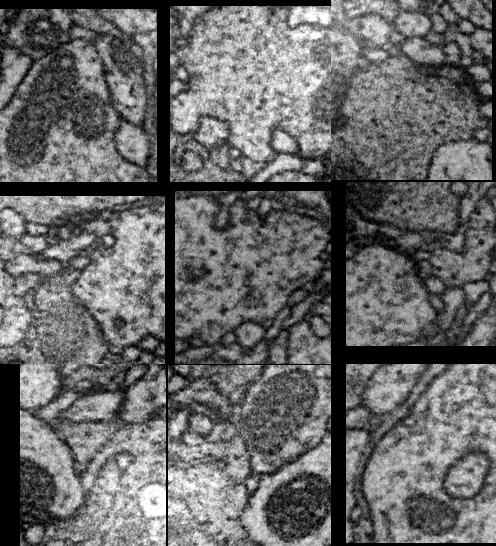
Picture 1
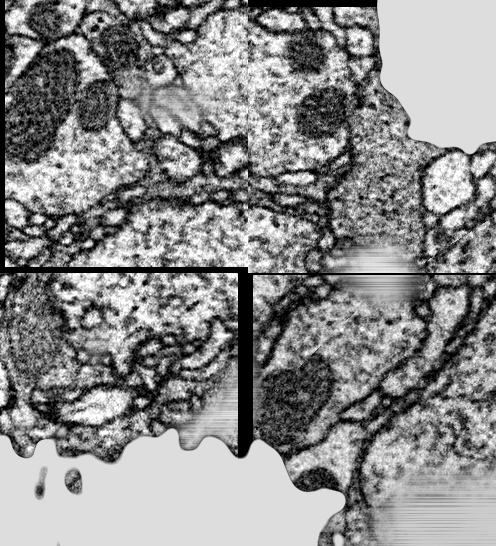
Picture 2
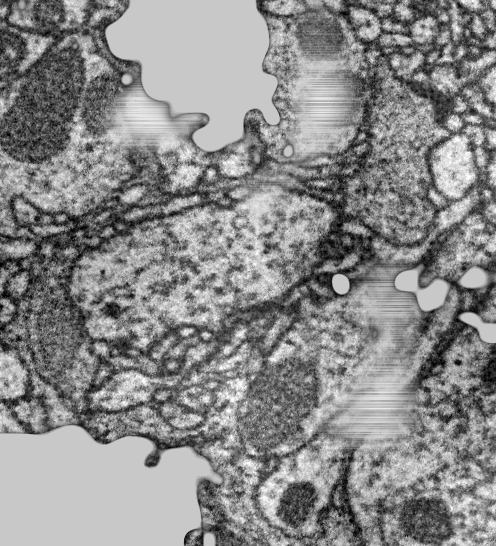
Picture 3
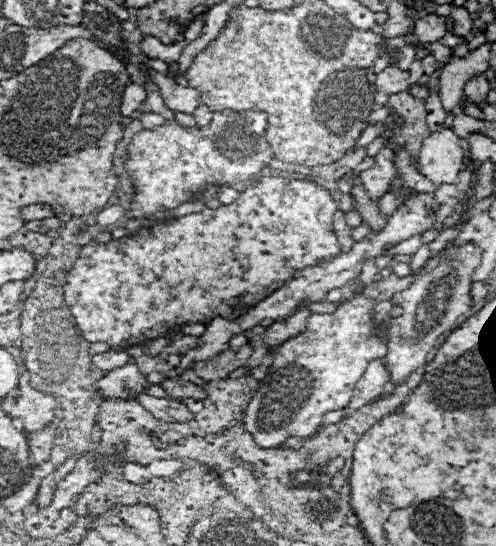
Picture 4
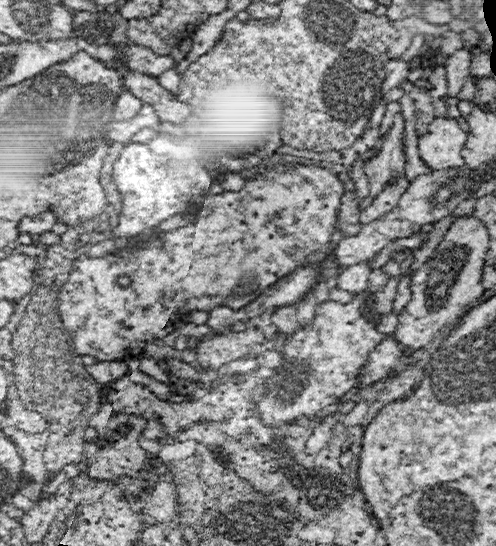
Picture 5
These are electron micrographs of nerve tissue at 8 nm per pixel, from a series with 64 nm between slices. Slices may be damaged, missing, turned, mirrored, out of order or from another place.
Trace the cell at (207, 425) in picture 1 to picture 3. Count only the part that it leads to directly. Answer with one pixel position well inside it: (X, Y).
(195, 398)

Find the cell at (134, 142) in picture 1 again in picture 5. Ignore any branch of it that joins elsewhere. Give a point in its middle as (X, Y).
(128, 107)

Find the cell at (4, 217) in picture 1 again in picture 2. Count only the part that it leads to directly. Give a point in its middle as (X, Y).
(14, 212)

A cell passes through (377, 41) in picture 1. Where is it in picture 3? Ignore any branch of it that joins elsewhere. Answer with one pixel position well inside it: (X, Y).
(367, 24)

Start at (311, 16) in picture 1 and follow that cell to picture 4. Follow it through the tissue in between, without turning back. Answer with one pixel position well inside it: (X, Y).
(268, 1)

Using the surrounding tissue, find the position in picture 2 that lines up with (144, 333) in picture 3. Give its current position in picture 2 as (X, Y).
(123, 341)

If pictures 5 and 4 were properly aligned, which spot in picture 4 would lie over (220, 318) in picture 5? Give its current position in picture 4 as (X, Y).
(214, 332)

